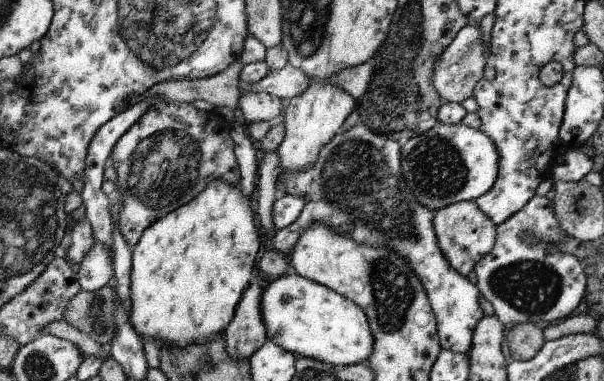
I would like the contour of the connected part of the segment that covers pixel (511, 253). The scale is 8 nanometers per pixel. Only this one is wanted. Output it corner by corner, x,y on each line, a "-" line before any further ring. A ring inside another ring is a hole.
534,195
516,215
497,225
497,240
493,250
478,262
476,268
477,287
482,296
492,304
495,315
509,327
524,323
556,323
568,318
580,304
587,287
585,267
574,255
561,253
555,246
562,237
568,237
561,229
551,201

